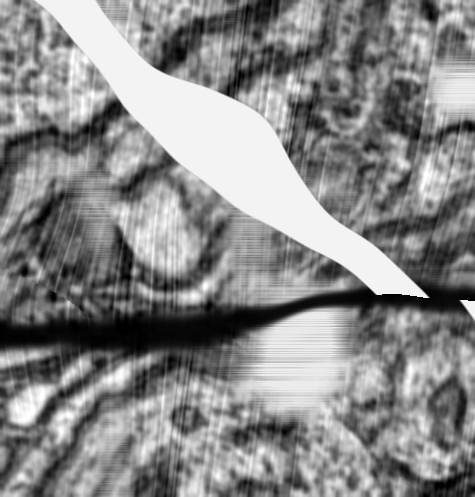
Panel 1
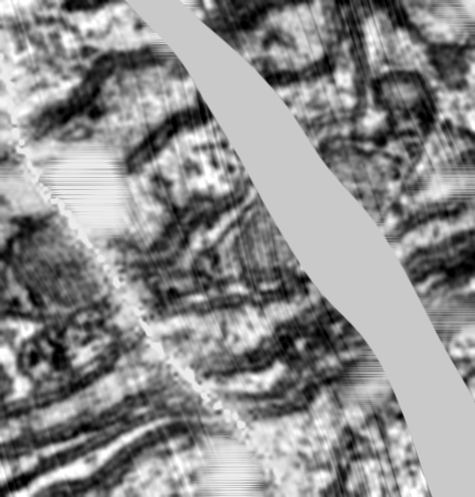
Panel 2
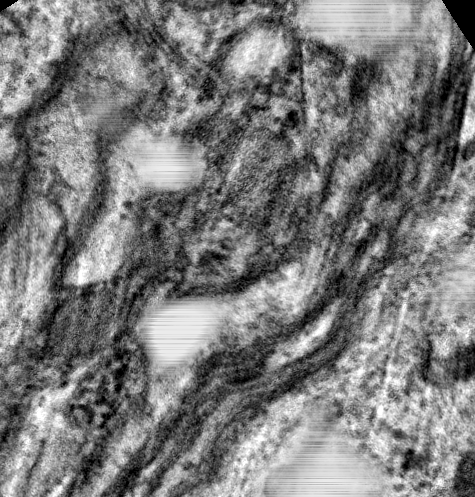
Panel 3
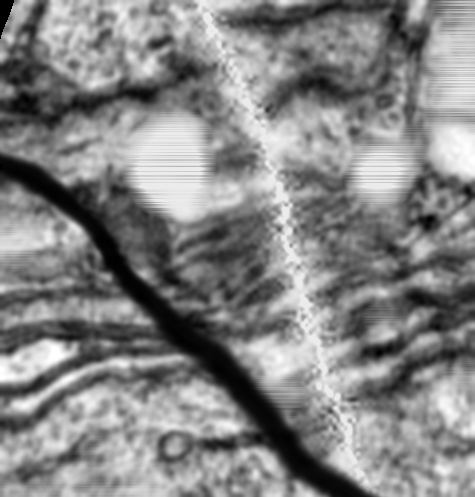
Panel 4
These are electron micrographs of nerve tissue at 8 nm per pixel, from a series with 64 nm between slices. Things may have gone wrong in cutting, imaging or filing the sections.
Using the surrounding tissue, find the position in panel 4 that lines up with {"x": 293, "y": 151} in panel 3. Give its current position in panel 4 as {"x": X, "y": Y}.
{"x": 403, "y": 240}

